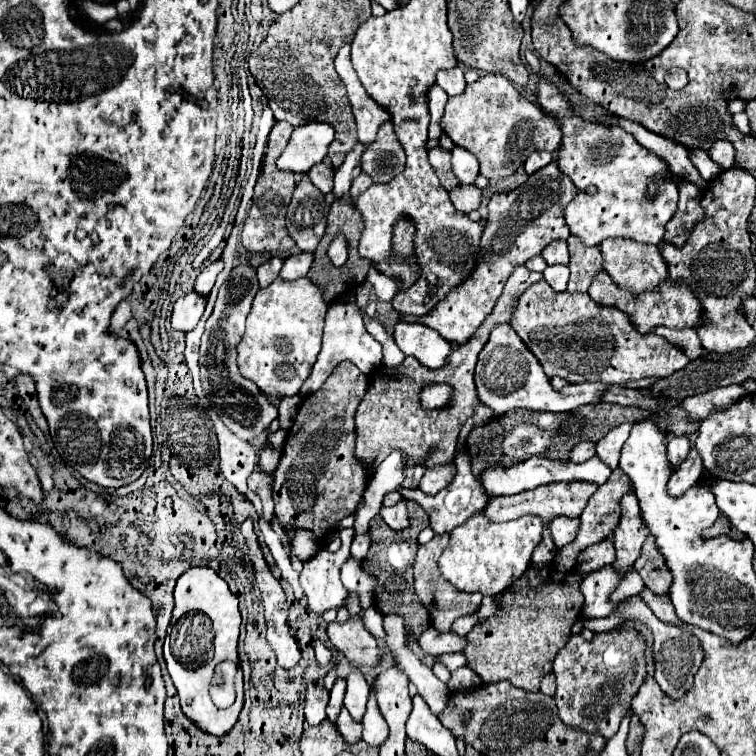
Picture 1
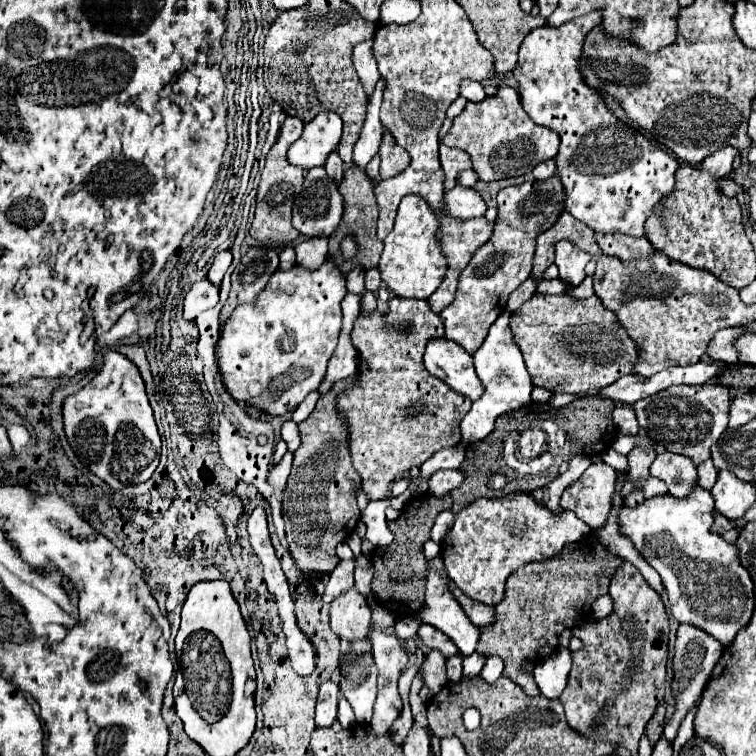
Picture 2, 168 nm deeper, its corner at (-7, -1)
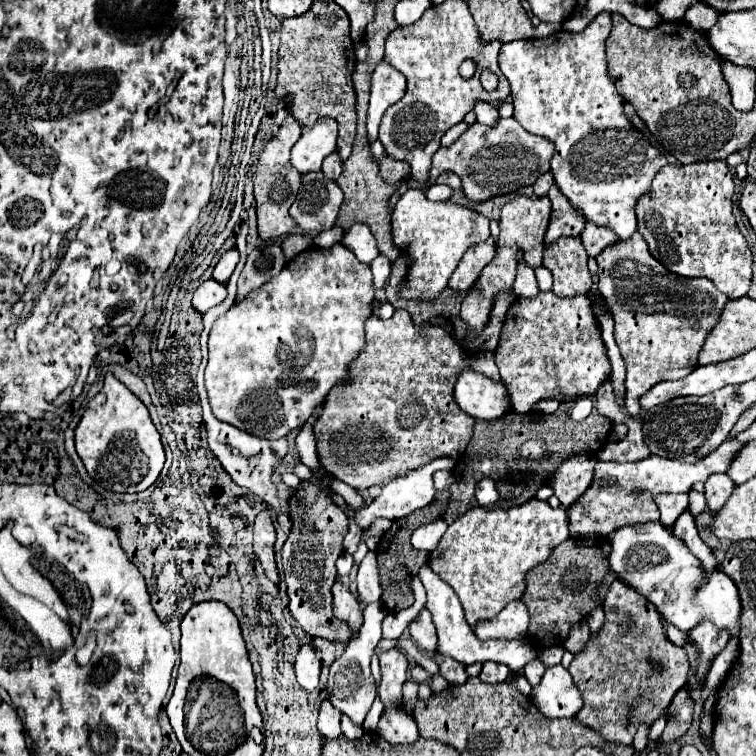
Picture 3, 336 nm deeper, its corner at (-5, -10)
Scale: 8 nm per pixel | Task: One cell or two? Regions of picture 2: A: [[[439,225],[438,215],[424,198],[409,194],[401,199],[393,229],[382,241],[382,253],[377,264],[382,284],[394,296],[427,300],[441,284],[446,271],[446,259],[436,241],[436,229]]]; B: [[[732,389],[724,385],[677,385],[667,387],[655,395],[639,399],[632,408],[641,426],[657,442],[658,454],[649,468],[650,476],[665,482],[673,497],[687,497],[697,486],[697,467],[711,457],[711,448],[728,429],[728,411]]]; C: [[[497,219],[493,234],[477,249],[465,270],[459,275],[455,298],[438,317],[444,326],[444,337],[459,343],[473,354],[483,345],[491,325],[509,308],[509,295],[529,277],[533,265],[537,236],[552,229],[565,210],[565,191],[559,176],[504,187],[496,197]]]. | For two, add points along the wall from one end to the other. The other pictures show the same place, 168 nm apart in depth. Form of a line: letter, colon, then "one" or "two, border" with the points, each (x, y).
A: one
B: two, border (661, 450), (666, 448), (684, 454), (696, 467)
C: one

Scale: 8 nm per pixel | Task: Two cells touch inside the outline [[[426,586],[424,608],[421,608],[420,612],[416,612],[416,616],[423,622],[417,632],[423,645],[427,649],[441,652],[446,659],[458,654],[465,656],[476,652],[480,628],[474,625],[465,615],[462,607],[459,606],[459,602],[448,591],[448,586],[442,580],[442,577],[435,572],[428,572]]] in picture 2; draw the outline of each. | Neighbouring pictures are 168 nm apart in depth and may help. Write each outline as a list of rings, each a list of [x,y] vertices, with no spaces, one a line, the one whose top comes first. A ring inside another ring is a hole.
[[[428,572],[426,586],[424,608],[416,612],[416,616],[423,623],[450,637],[461,656],[476,652],[480,628],[465,615],[442,577],[435,572]]]
[[[423,623],[418,630],[417,635],[427,649],[441,652],[446,659],[460,654],[455,642],[450,637],[446,637],[439,629],[434,629],[432,626]]]

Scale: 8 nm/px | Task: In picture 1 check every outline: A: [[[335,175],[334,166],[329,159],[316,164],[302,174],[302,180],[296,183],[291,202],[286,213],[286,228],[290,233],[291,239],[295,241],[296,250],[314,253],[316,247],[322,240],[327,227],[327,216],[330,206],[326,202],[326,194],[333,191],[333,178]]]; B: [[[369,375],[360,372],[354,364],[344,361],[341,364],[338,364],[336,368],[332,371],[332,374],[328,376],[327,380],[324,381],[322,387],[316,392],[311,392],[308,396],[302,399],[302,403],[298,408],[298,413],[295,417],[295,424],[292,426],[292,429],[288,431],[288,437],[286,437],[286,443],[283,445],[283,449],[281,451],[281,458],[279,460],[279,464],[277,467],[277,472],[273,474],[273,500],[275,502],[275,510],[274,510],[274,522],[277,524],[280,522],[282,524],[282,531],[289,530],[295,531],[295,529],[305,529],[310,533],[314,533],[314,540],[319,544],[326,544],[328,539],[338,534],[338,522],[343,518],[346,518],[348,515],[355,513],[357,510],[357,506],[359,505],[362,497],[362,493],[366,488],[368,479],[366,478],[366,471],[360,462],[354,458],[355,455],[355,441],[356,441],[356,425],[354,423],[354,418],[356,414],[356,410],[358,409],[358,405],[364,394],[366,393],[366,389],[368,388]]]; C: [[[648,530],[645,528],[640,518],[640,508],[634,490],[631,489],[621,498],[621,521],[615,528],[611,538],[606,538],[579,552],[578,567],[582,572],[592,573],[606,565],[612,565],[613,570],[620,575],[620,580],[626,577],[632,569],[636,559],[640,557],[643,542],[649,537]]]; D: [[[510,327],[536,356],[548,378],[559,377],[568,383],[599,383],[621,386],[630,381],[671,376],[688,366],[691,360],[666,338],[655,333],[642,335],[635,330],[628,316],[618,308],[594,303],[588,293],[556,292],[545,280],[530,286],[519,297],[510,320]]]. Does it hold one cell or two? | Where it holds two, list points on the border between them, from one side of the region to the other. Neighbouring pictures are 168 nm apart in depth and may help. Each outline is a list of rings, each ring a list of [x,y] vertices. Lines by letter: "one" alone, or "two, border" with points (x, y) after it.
A: two, border (307, 173), (310, 182), (323, 195)
B: one
C: two, border (610, 538), (615, 550), (612, 564)
D: one

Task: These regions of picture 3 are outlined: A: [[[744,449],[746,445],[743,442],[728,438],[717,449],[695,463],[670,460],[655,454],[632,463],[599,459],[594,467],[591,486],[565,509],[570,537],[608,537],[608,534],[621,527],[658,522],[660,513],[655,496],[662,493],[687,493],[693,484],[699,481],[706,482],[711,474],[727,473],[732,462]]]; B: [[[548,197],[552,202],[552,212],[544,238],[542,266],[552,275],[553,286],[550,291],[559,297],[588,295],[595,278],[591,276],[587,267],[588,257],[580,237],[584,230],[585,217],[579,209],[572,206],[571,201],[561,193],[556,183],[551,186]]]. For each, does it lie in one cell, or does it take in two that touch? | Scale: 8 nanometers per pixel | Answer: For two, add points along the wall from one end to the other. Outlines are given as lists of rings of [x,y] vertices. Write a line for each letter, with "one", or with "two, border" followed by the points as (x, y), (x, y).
A: one
B: two, border (579, 236), (565, 235), (550, 244), (544, 245)

